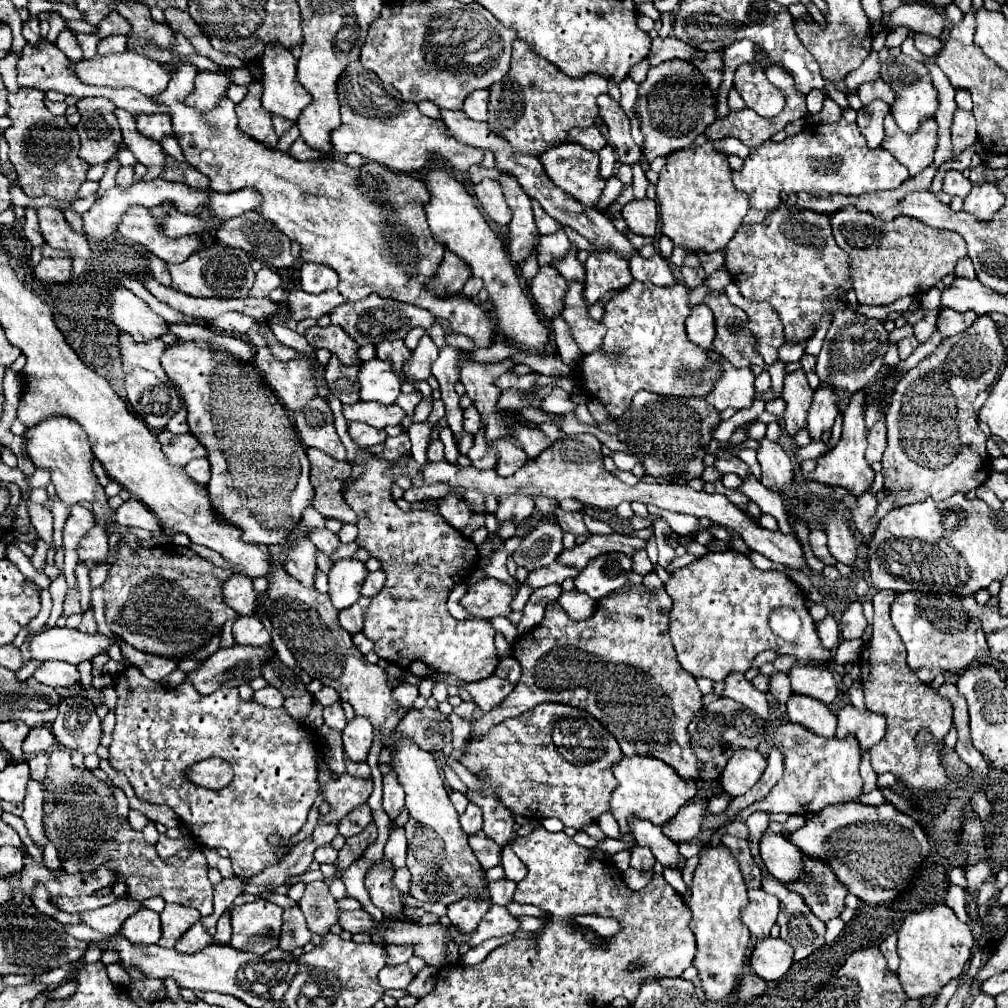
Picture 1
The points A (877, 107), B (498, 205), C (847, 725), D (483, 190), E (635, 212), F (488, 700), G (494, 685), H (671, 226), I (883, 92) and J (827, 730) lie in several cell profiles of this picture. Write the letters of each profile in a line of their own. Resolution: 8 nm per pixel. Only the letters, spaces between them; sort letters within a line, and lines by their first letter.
A
B D
C
E
F G
H
I
J

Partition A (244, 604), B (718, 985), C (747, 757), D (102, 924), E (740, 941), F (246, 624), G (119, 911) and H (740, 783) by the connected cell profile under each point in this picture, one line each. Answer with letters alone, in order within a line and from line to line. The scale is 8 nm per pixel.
A
B E
C H
D G
F

